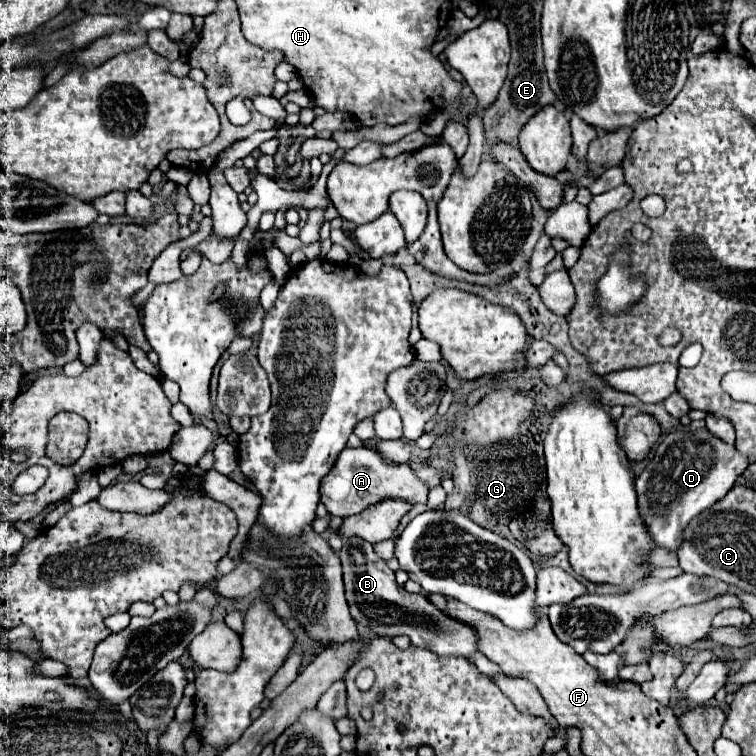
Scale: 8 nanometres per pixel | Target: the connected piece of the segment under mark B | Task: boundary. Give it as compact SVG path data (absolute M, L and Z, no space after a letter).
M350 537L340 551L340 559L344 569L346 601L350 605L350 615L358 625L368 627L380 637L392 639L396 635L408 635L412 645L424 647L436 655L470 659L474 653L480 653L474 627L440 611L426 595L406 593L404 587L398 587L394 571L382 557L376 555L372 543L366 543L358 537Z

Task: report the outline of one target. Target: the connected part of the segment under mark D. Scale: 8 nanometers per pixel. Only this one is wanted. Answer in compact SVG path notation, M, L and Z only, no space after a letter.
M678 427L670 431L654 451L644 471L636 477L638 511L654 545L676 553L688 523L720 501L736 483L738 475L748 467L748 459L734 445L722 443L706 429Z

